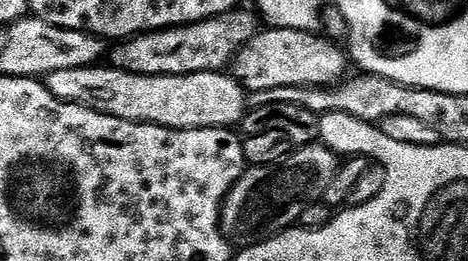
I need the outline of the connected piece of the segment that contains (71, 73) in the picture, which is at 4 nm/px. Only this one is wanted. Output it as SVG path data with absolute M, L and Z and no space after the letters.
M114 65L102 66L60 69L45 76L44 82L49 91L65 103L91 107L94 111L120 117L124 121L151 123L172 129L234 129L241 124L248 110L248 92L230 73L133 75L130 71L118 70Z

